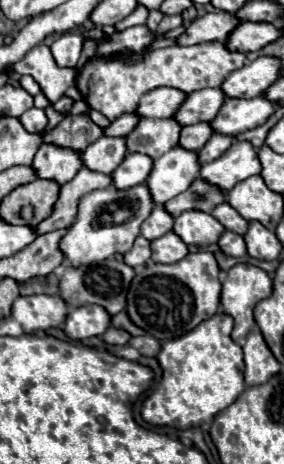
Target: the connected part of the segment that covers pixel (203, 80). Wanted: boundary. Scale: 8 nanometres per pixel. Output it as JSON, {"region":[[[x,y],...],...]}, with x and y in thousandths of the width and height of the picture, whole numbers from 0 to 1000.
{"region":[[[718,91],[683,99],[585,99],[549,103],[507,121],[507,129],[479,138],[437,138],[423,121],[331,121],[317,125],[268,159],[268,190],[289,203],[296,220],[359,241],[380,259],[408,259],[444,241],[472,241],[493,207],[514,198],[606,185],[648,198],[683,198],[711,190],[775,185],[796,164],[866,138],[866,116],[817,112],[796,103],[796,91]]]}

